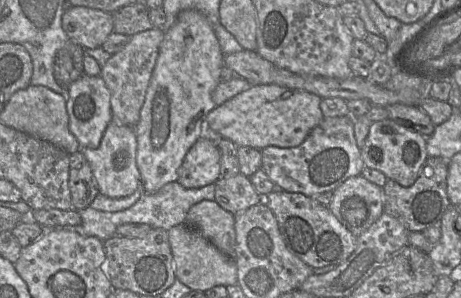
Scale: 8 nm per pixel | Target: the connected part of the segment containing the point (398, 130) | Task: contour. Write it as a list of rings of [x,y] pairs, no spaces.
[[[391,119],[371,124],[360,153],[365,166],[381,171],[388,179],[404,187],[411,186],[417,180],[420,169],[428,157],[426,137]]]

